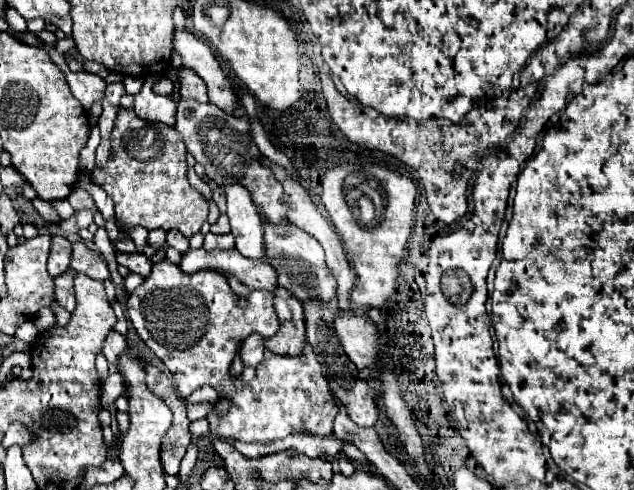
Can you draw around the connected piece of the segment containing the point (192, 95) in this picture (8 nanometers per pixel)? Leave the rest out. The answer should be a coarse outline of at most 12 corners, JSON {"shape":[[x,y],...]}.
{"shape":[[190,69],[178,71],[182,99],[208,103],[204,81]]}

